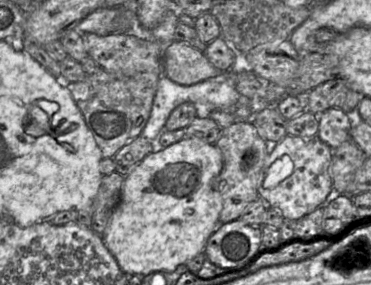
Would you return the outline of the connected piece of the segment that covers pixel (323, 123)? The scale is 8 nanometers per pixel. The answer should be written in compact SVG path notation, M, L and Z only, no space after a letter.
M330 108L318 115L318 136L331 149L350 139L351 123L347 113L339 108Z

